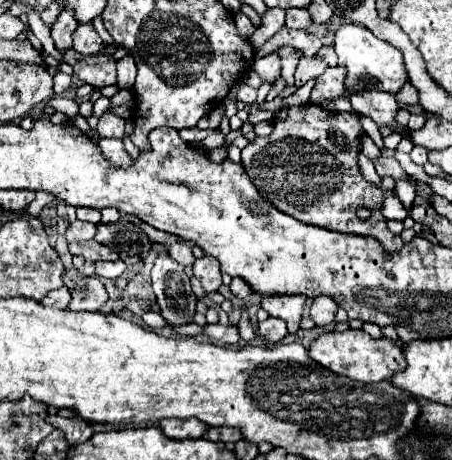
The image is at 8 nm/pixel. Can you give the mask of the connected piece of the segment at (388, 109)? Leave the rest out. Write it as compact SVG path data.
M362 89L362 91L350 93L348 99L358 113L370 117L376 125L396 127L398 103L392 93L378 91L378 89Z

